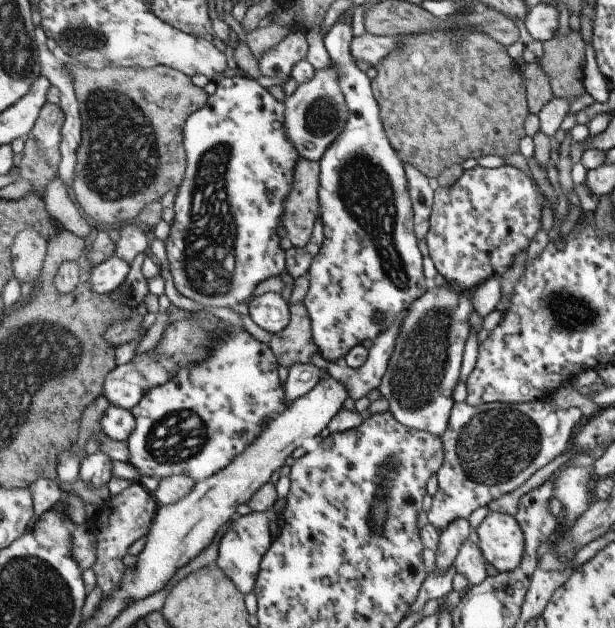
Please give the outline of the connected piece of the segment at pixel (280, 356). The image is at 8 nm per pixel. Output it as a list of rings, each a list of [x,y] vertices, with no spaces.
[[[303,302],[287,306],[289,322],[268,340],[277,366],[290,367],[294,364],[309,364],[311,356],[318,353],[310,333],[310,320]]]

